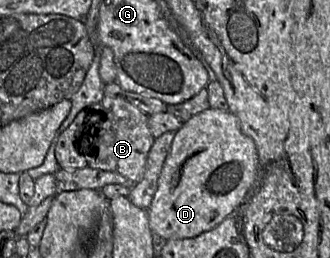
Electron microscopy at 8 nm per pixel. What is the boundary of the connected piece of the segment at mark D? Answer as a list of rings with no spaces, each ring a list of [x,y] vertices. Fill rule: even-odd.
[[[208,108],[183,122],[175,132],[170,151],[164,161],[161,173],[158,178],[158,186],[150,207],[148,208],[149,228],[152,234],[157,234],[165,240],[192,238],[203,232],[212,230],[219,225],[226,217],[233,215],[235,208],[240,204],[249,190],[259,168],[259,158],[256,145],[251,137],[242,132],[237,117],[230,111],[221,111]]]

